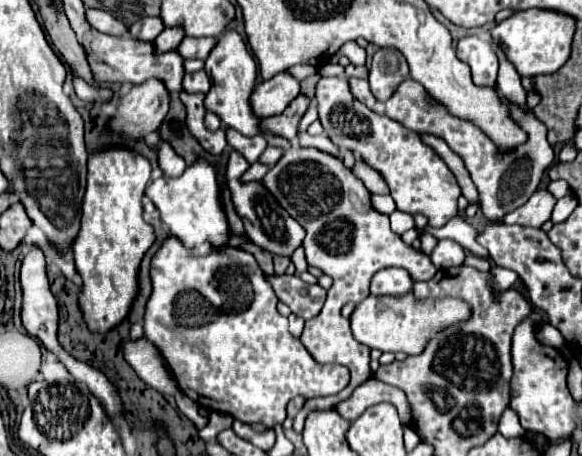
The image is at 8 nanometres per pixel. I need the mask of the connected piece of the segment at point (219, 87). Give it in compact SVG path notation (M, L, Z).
M232 29L224 31L216 39L216 45L206 59L204 69L212 83L210 91L204 97L206 111L216 113L226 127L232 127L244 135L256 135L260 119L254 119L254 115L250 111L250 103L248 103L250 91L254 89L254 81L256 81L256 63L254 63L254 57L250 55L242 35Z

